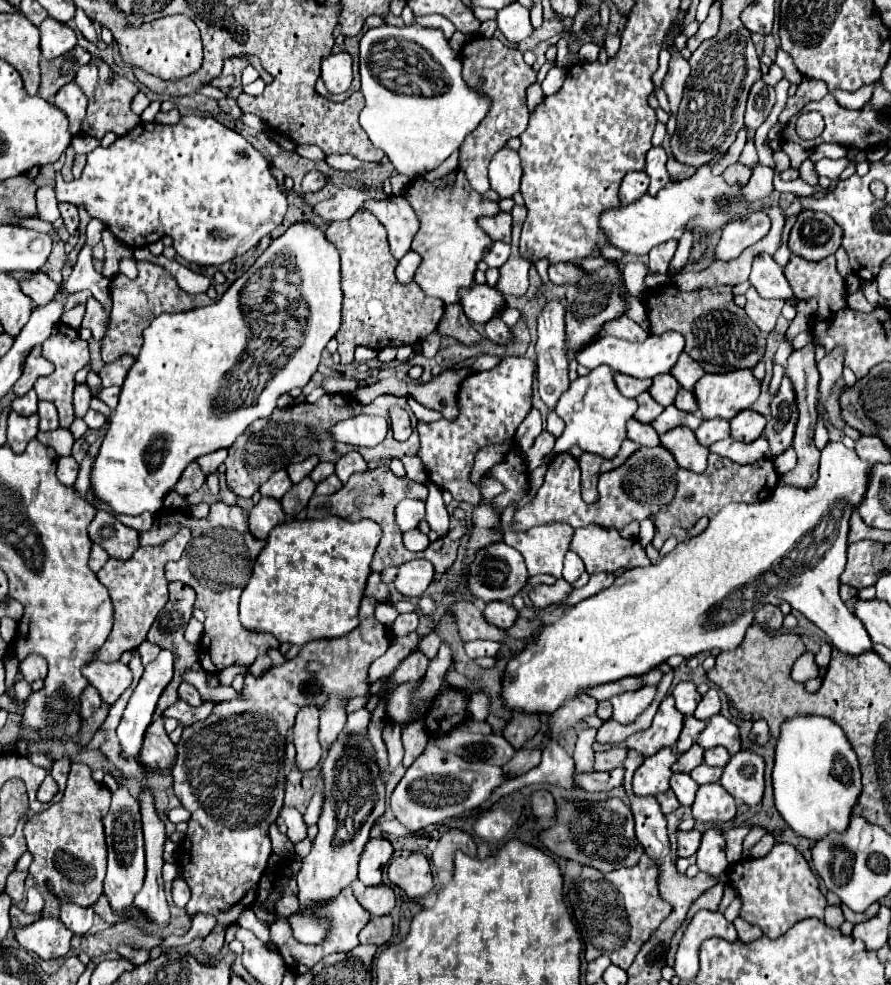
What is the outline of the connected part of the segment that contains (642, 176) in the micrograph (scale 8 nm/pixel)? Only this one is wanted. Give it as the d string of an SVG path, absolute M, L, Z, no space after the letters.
M629 172L619 188L621 204L627 206L637 202L643 194L647 194L647 186L649 186L649 176L645 172Z

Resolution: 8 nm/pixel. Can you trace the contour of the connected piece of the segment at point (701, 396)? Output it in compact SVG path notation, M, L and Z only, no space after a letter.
M751 368L725 374L705 374L695 384L693 392L703 418L731 420L737 412L753 406L761 392L761 380L753 376Z

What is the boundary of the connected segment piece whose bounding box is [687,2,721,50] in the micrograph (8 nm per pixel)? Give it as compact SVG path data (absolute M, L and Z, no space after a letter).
M713 2L713 6L711 6L711 10L709 10L707 20L699 26L697 34L695 34L695 36L691 36L691 38L687 40L687 48L689 48L689 50L699 48L699 44L701 44L703 40L713 38L713 36L717 34L717 30L719 30L719 18L721 18L721 10L719 10L719 6L721 6L721 4Z

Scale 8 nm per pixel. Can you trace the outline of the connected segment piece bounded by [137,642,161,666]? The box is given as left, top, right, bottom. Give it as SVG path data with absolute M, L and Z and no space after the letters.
M151 642L141 644L137 650L139 650L139 654L141 654L141 662L143 662L145 666L147 666L149 662L153 662L153 660L157 658L157 654L161 652L161 650L159 650L155 644L151 644Z

